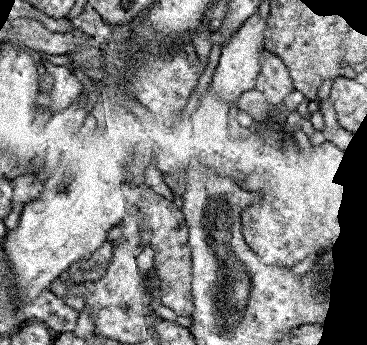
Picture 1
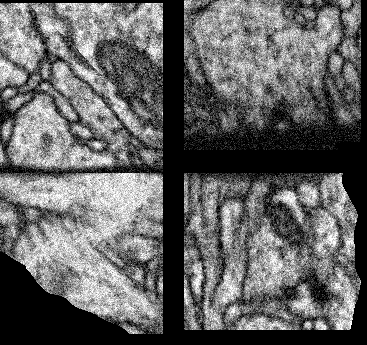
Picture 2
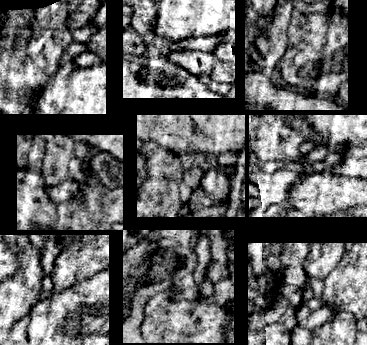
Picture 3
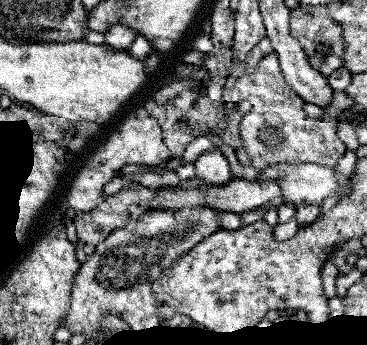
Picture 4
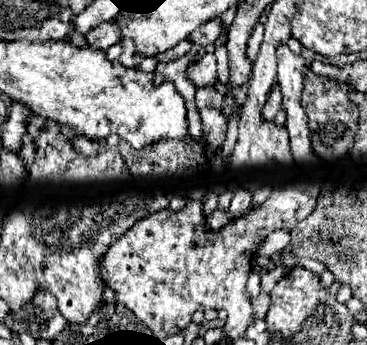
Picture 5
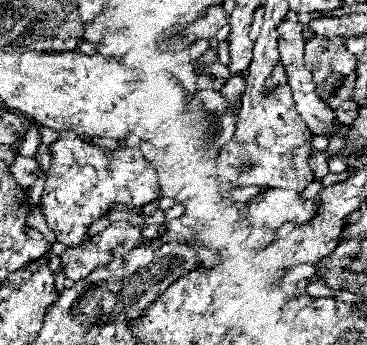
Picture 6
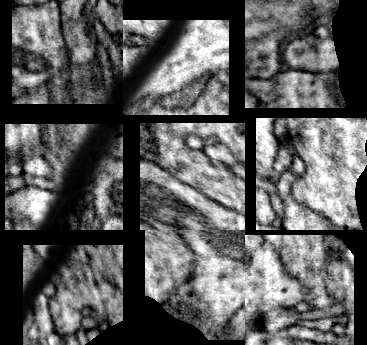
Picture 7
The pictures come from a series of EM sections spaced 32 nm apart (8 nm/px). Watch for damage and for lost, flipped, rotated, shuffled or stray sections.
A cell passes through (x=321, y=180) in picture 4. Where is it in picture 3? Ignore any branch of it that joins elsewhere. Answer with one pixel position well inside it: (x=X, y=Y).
(x=322, y=195)

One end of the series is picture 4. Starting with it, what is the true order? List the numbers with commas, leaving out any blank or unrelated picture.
4, 6, 5, 2, 7, 1, 3

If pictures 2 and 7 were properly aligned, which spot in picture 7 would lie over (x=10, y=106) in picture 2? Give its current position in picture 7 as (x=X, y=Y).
(x=288, y=151)

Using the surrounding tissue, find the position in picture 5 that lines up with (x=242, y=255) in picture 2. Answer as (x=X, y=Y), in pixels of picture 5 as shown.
(x=294, y=89)

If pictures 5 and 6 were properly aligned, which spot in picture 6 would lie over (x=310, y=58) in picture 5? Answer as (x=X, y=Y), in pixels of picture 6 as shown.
(x=309, y=20)

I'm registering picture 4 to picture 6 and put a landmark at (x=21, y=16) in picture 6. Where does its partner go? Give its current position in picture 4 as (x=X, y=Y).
(x=24, y=8)

